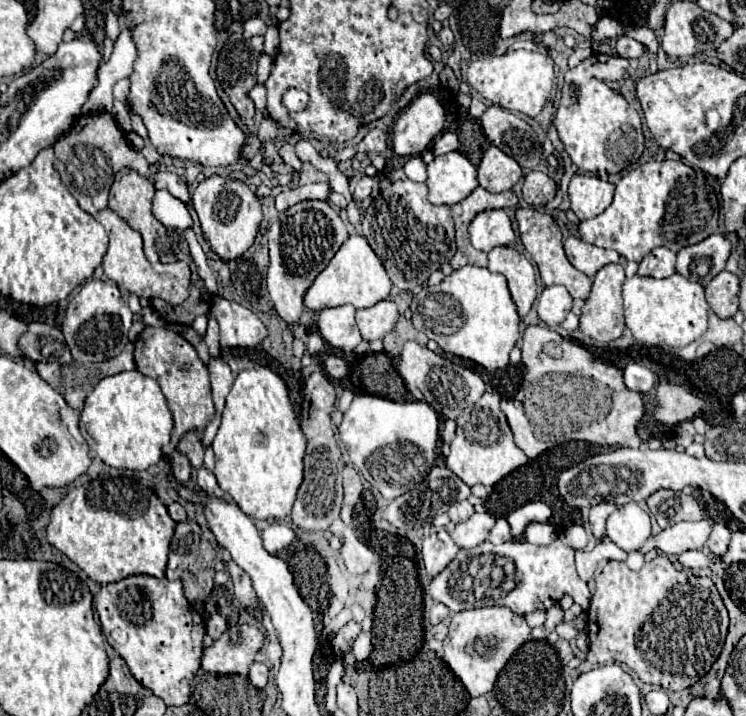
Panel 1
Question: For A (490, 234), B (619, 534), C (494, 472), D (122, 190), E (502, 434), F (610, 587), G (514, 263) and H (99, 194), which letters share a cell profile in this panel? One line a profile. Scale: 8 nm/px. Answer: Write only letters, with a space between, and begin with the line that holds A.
A
B
C E
D
F
G
H

